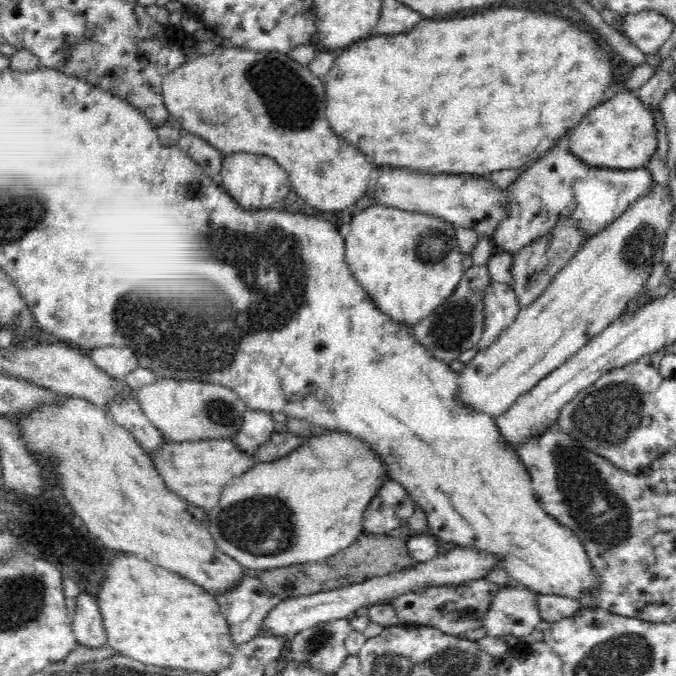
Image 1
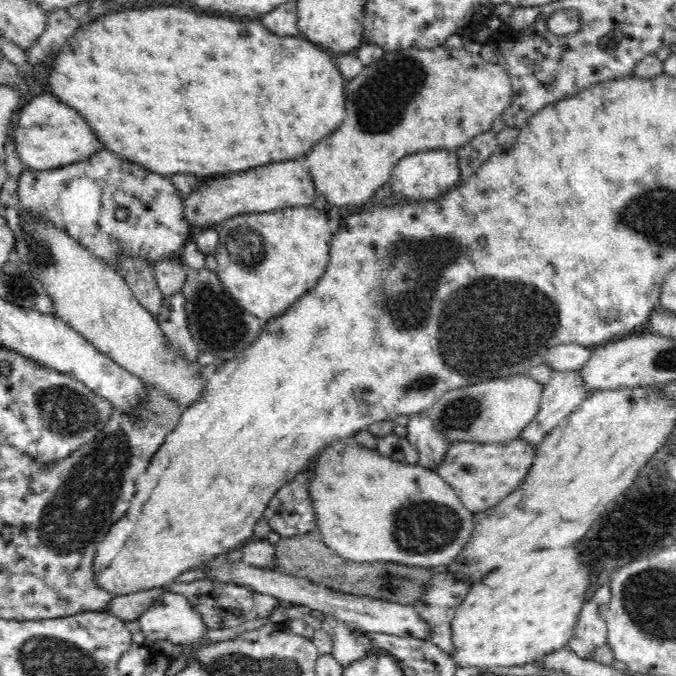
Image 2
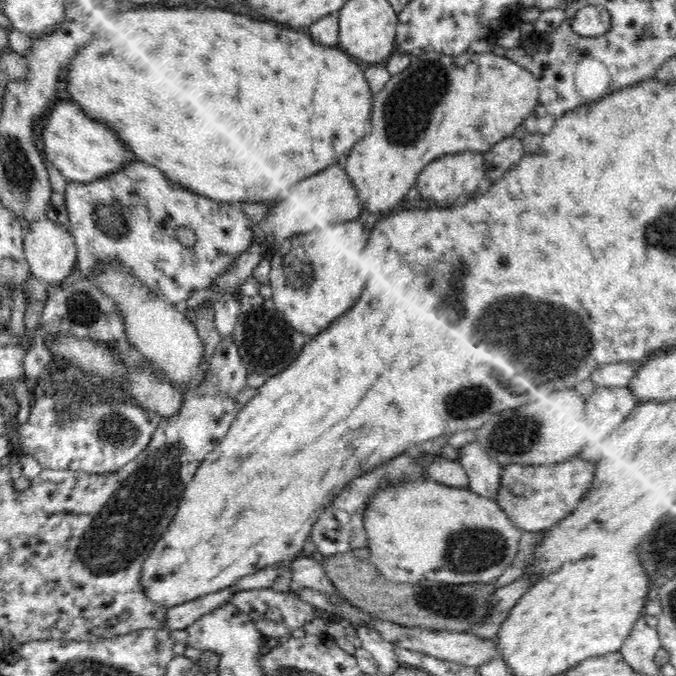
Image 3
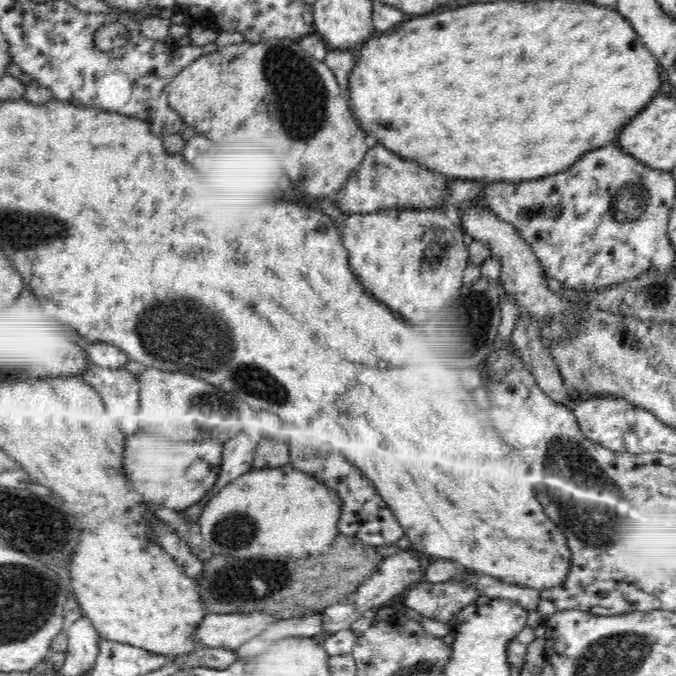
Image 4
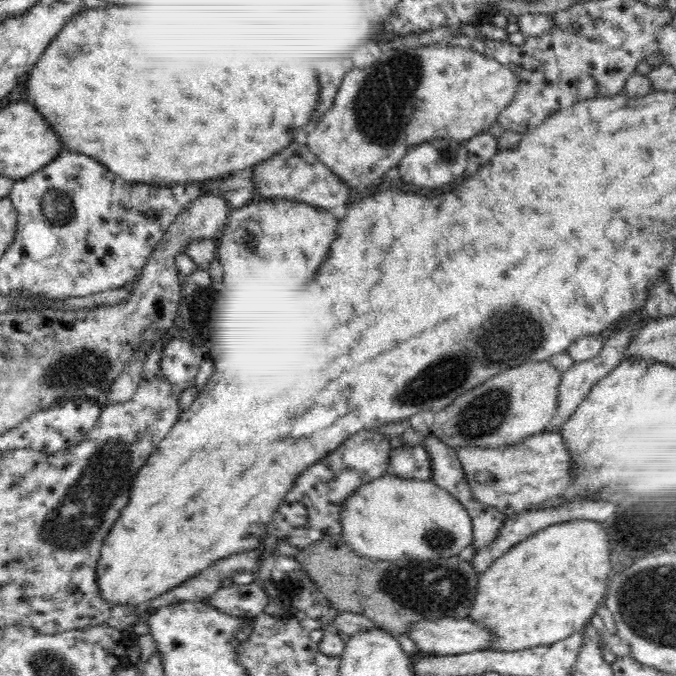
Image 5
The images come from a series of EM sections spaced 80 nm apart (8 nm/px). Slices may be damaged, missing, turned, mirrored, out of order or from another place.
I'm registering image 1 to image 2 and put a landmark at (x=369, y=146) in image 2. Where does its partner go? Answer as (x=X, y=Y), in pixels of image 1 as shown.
(x=306, y=146)

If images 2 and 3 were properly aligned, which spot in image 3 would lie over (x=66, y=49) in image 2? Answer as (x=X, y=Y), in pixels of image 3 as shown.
(x=91, y=51)

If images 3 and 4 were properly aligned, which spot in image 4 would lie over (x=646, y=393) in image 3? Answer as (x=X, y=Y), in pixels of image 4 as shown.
(x=83, y=379)

